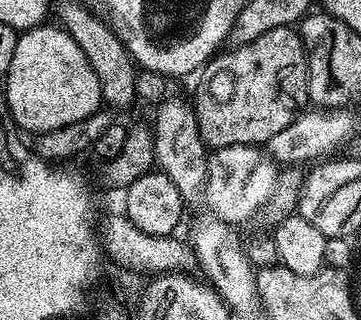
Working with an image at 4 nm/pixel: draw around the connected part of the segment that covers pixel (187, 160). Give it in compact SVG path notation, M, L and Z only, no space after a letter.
M166 99L157 106L152 120L154 135L154 159L157 168L172 183L176 183L176 191L180 191L183 202L190 203L203 196L205 181L208 175L208 146L202 139L202 127L199 114L186 101L170 101Z

